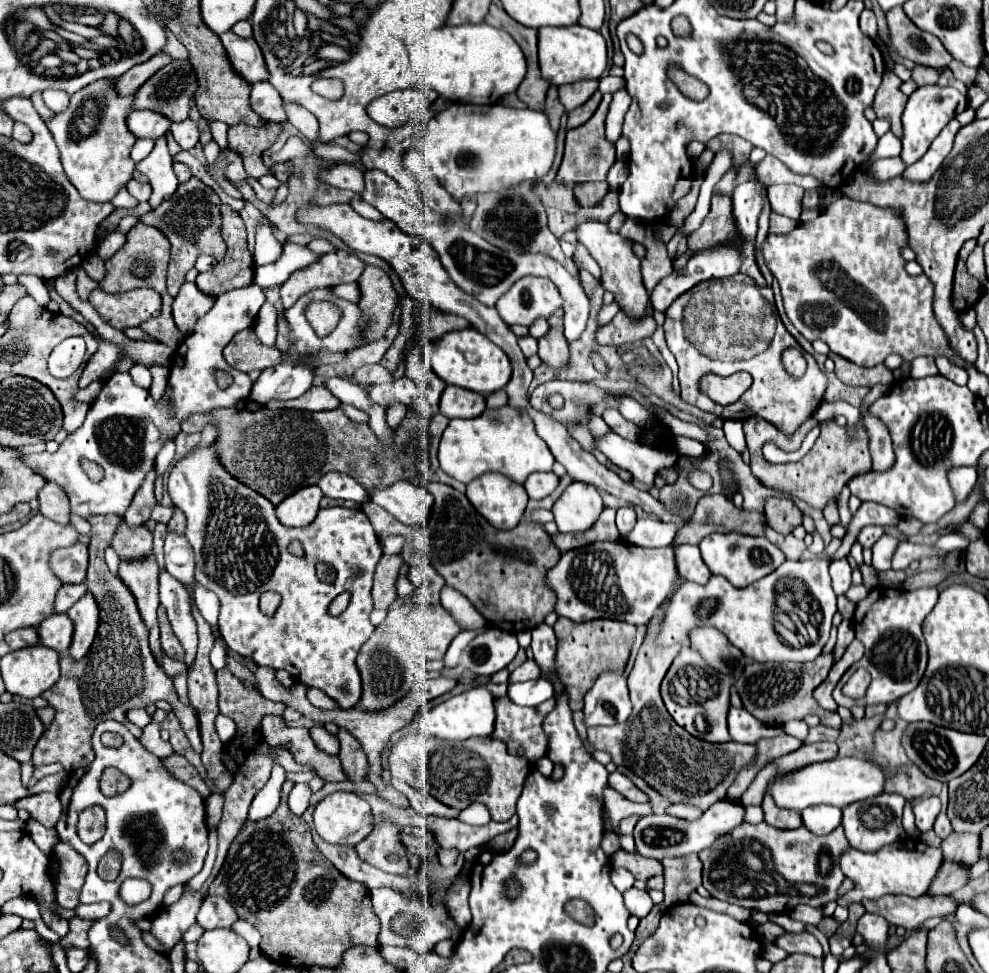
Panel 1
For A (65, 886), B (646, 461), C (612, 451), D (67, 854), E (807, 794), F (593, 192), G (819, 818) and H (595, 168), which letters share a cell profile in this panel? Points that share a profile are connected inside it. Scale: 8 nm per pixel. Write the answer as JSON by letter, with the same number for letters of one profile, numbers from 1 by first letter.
{"A":1,"B":2,"C":2,"D":1,"E":3,"F":4,"G":5,"H":6}

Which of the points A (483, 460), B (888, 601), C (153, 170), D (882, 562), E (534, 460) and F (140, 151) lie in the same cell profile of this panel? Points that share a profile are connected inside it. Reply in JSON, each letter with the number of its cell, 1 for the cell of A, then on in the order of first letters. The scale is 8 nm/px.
{"A":1,"B":2,"C":3,"D":4,"E":1,"F":5}

